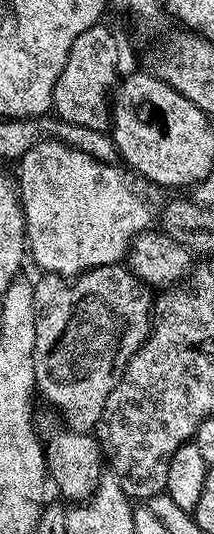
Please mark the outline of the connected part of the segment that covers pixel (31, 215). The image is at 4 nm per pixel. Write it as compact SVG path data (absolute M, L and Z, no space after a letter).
M42 140L19 157L17 167L19 203L23 205L23 219L27 222L25 244L30 259L32 256L44 273L74 278L94 268L118 264L128 255L132 240L152 227L151 204L127 181L128 173L122 167L103 164L59 140Z

